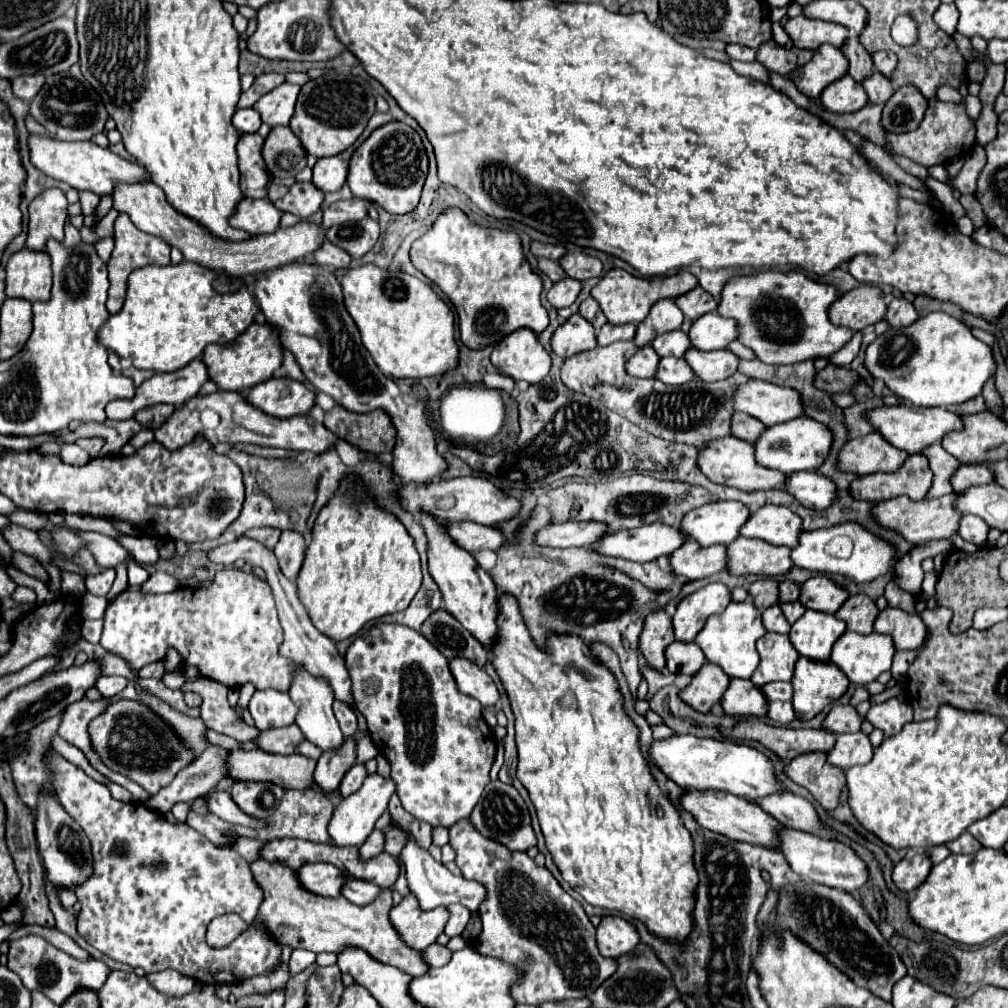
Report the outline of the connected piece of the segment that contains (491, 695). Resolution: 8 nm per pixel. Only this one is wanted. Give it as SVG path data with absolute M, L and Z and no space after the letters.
M454 658L450 660L450 670L458 690L476 698L482 706L494 706L500 700L500 692L494 680L478 664L466 658Z

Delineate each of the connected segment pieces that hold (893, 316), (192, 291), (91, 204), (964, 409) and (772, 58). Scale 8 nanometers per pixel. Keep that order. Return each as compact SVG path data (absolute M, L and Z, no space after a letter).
M894 298L888 304L886 320L890 322L890 326L904 328L904 326L910 326L912 322L916 322L916 318L918 318L918 312L906 298Z
M168 264L168 266L142 266L132 270L128 276L126 286L126 298L122 304L122 310L106 320L106 324L98 332L98 344L104 348L116 352L120 358L132 360L132 366L142 370L152 370L156 374L160 372L176 372L178 368L184 368L190 360L198 358L208 344L228 344L236 340L252 322L258 312L258 306L254 304L252 294L244 288L232 294L218 294L212 288L212 282L216 280L212 268L202 268L202 264Z
M80 192L80 204L82 204L82 214L84 216L94 216L96 208L98 208L100 196L92 194L92 192Z
M982 394L976 396L974 400L968 400L966 404L960 404L960 406L952 406L950 408L954 414L976 414L976 412L984 412L986 410L986 404L984 404L984 398Z
M768 40L766 44L760 44L756 52L756 60L766 66L770 72L776 72L780 76L788 76L796 68L796 50L786 50L778 46L774 40Z

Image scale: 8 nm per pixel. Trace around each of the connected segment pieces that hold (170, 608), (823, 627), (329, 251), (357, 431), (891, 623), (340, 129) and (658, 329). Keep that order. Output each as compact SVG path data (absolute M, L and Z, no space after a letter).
M224 568L216 572L214 580L206 588L184 588L170 594L144 594L140 590L124 590L114 602L106 608L104 632L100 646L114 656L120 656L134 670L140 670L146 664L162 662L166 650L172 646L182 658L182 666L198 668L200 676L216 680L226 688L240 688L246 682L254 684L256 690L280 690L288 692L296 666L292 660L280 656L282 644L282 626L278 622L276 604L270 592L270 586L254 576L252 572L238 568Z
M806 610L806 614L792 624L788 636L794 648L800 652L800 656L828 662L834 642L844 632L846 632L846 622L838 620L836 616L816 610Z
M324 240L318 248L318 252L314 252L316 264L322 266L332 266L332 268L346 268L350 264L350 254L344 252L342 248L338 248L336 244L330 244L330 240Z
M336 406L324 416L324 426L342 440L348 440L362 452L382 454L392 452L396 442L396 430L390 416L384 410L368 414L354 414Z
M892 606L884 608L878 614L874 622L874 632L890 634L896 650L916 650L926 638L926 626L918 612L910 614Z
M328 72L316 80L308 80L302 86L298 94L296 112L290 120L290 128L302 140L302 146L308 154L316 158L336 156L348 150L358 140L374 110L374 94L366 78Z
M660 300L650 308L648 316L644 318L644 322L638 324L634 344L638 348L642 348L642 346L650 344L650 340L654 336L670 332L670 330L678 330L682 320L684 320L682 310L672 300Z

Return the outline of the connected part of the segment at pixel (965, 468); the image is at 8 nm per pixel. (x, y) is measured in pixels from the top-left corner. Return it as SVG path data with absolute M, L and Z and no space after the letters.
M960 464L950 478L954 492L964 492L970 486L990 484L990 482L994 482L994 474L986 464Z

